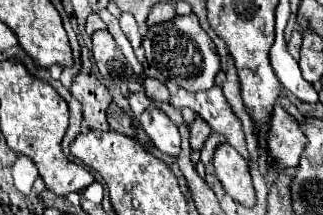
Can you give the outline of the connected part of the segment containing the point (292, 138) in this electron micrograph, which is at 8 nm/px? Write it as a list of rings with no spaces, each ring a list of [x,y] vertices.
[[[275,105],[267,133],[267,145],[269,157],[273,159],[279,171],[287,167],[297,167],[299,157],[307,143],[305,139],[307,137],[303,135],[303,131],[299,131],[299,123],[285,109]]]

